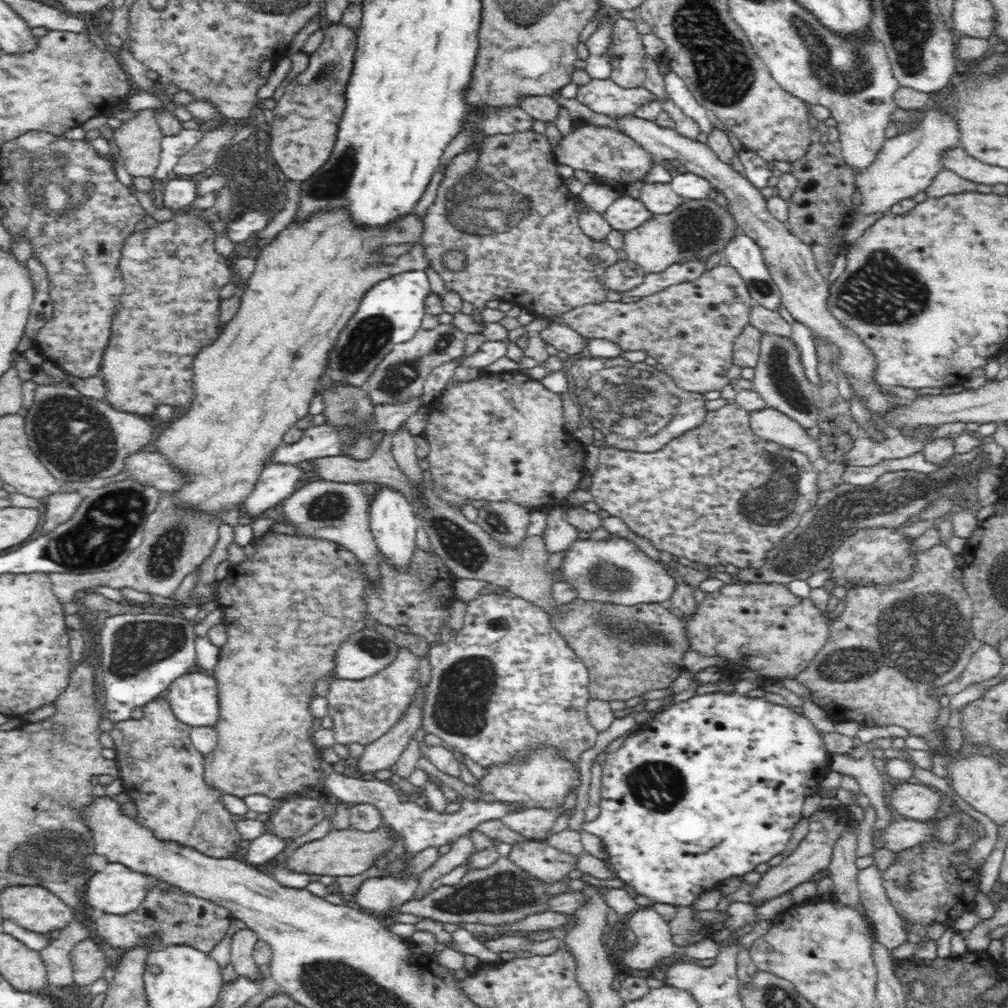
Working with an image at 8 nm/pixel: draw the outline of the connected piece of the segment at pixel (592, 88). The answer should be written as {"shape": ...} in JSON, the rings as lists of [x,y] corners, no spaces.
{"shape":[[[593,79],[586,85],[578,86],[575,99],[592,111],[611,118],[635,114],[642,105],[658,101],[644,86],[626,88],[611,79]]]}

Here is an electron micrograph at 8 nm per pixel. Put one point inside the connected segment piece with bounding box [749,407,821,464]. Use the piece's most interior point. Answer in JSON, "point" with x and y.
{"point":[771,424]}

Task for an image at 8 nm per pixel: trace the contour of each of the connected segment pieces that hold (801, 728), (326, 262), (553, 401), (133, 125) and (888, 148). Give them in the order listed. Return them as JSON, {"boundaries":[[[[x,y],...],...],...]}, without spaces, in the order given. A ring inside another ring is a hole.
{"boundaries":[[[[744,674],[742,680],[736,679],[736,692],[722,694],[721,692],[694,695],[686,701],[678,701],[668,709],[655,714],[654,718],[634,731],[622,745],[604,758],[601,774],[601,798],[599,816],[581,825],[582,830],[600,838],[608,852],[608,860],[622,880],[633,886],[638,895],[646,896],[654,904],[672,904],[672,906],[691,906],[708,891],[717,889],[731,876],[741,877],[752,872],[758,864],[768,862],[773,856],[786,850],[792,840],[794,826],[802,820],[802,804],[807,796],[818,794],[819,784],[830,771],[831,755],[826,748],[824,736],[806,716],[794,712],[792,708],[771,703],[764,698],[752,697],[750,692],[756,688],[758,678],[752,674]]],[[[324,214],[324,218],[316,218],[316,222],[302,222],[300,230],[296,230],[296,224],[299,224],[299,222],[292,221],[268,245],[262,248],[260,256],[255,260],[253,273],[247,279],[247,286],[243,290],[240,308],[238,308],[236,316],[230,322],[222,324],[220,336],[213,340],[212,344],[201,348],[193,360],[193,397],[189,405],[182,408],[180,416],[176,420],[170,420],[170,424],[154,440],[154,448],[156,448],[157,454],[175,472],[184,476],[182,486],[179,486],[178,490],[170,491],[174,492],[175,508],[192,508],[192,511],[196,510],[198,514],[214,516],[214,519],[220,524],[223,523],[223,518],[221,518],[223,513],[243,512],[242,504],[244,504],[244,500],[256,488],[256,484],[262,476],[262,470],[272,463],[274,452],[284,443],[284,434],[295,428],[294,424],[309,414],[309,404],[313,399],[314,390],[316,390],[316,382],[320,378],[320,370],[324,370],[324,358],[326,358],[328,350],[332,348],[332,342],[336,342],[336,334],[344,328],[344,322],[348,322],[348,318],[356,312],[356,306],[358,306],[364,290],[372,288],[372,282],[377,283],[379,280],[407,271],[425,271],[429,266],[428,258],[426,258],[423,246],[420,243],[423,223],[422,219],[416,214],[412,218],[404,218],[404,222],[400,222],[400,226],[396,226],[396,230],[384,230],[384,234],[352,234],[352,230],[348,230],[348,222],[344,222],[344,214]],[[406,242],[414,242],[414,244],[408,244],[411,248],[410,251],[392,254],[392,252],[396,252],[398,244],[406,244]]],[[[482,372],[469,382],[448,381],[440,396],[429,406],[427,426],[422,432],[429,444],[425,459],[431,480],[427,485],[440,496],[440,500],[452,502],[460,510],[470,504],[470,500],[506,499],[545,510],[556,502],[566,503],[578,481],[587,474],[585,445],[564,429],[562,396],[523,372]]],[[[149,109],[140,111],[134,120],[122,122],[119,128],[115,129],[113,139],[108,142],[110,154],[124,166],[130,177],[151,179],[156,177],[159,170],[163,133],[157,123],[156,113],[156,111]]],[[[932,103],[923,109],[922,124],[909,132],[902,132],[896,137],[884,141],[875,159],[856,176],[855,188],[859,194],[859,203],[853,207],[852,215],[868,218],[874,214],[886,213],[904,198],[914,198],[920,191],[932,185],[934,178],[944,167],[940,162],[939,152],[957,144],[957,132],[953,120],[944,119]]]]}

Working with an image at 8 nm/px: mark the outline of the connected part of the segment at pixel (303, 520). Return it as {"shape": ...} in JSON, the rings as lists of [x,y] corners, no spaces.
{"shape":[[[314,480],[298,488],[292,496],[280,504],[278,510],[284,514],[282,520],[286,526],[294,528],[296,537],[318,539],[332,542],[344,547],[348,553],[356,557],[364,566],[367,576],[378,584],[378,548],[369,524],[368,496],[364,493],[362,484],[344,484]]]}

